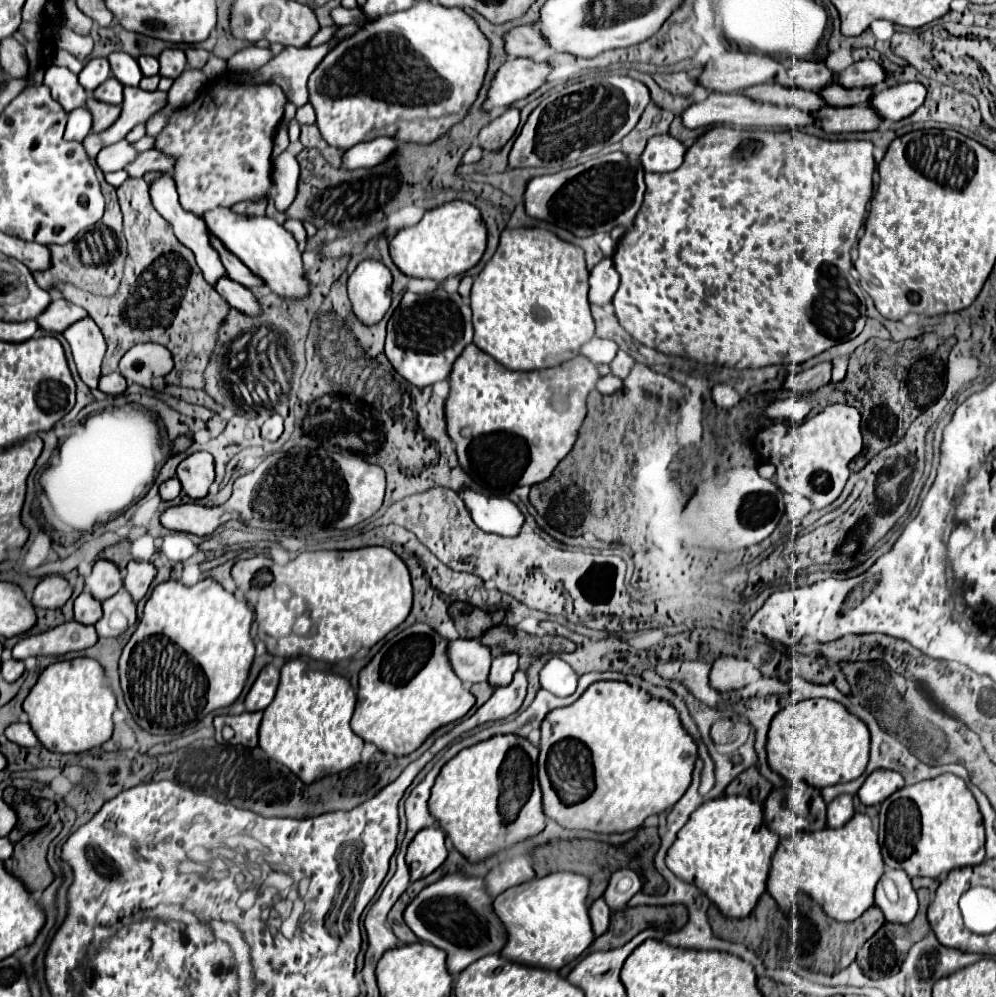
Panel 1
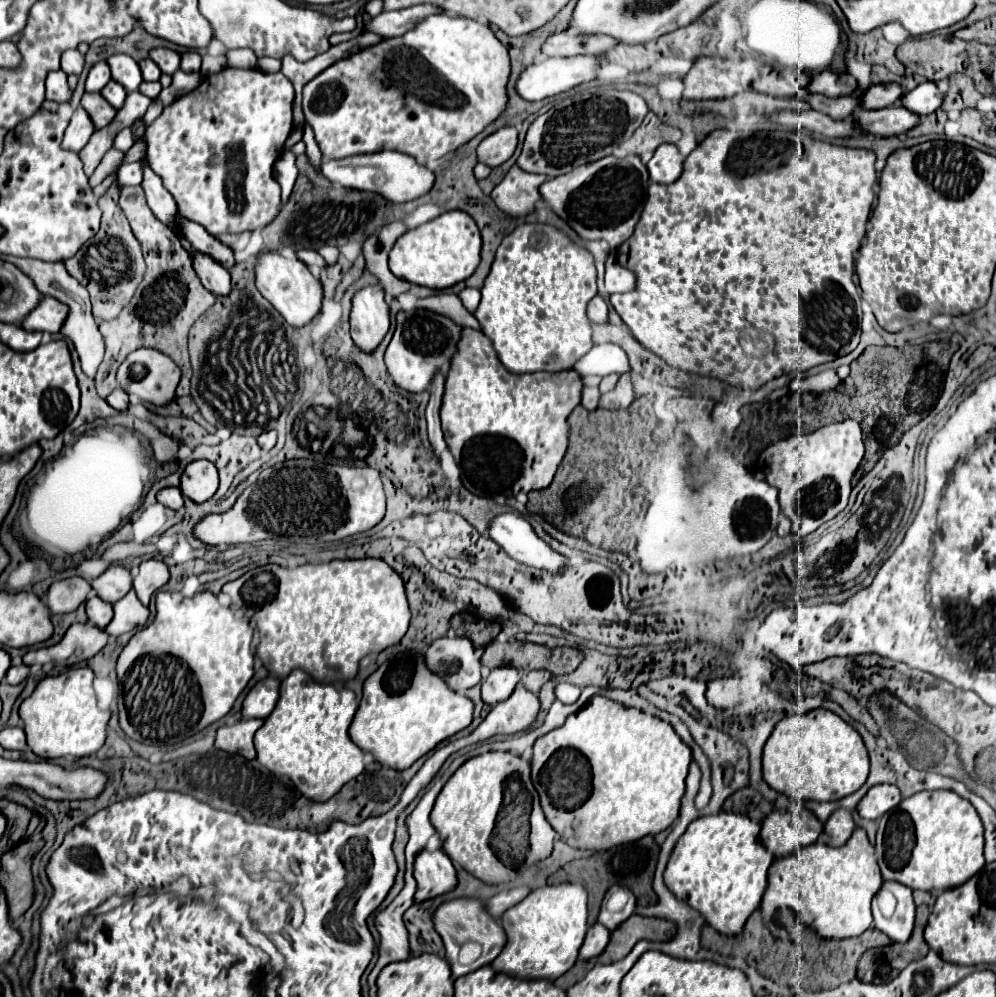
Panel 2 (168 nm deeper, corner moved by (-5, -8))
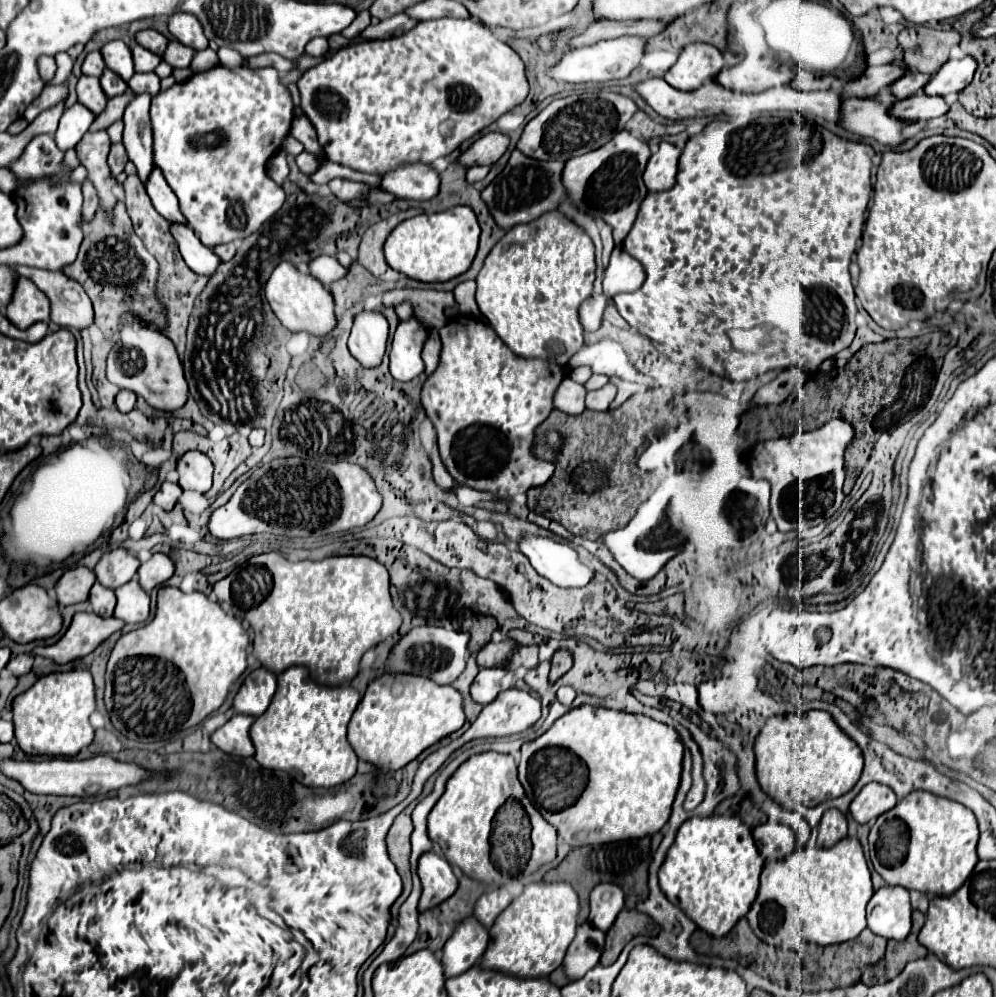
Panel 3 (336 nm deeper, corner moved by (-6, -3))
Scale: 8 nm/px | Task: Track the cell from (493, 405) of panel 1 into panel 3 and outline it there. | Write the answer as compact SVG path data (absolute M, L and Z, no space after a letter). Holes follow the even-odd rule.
M465 315L453 317L441 331L441 359L421 389L421 405L437 429L437 447L449 475L459 485L487 491L497 499L527 493L527 489L543 485L553 475L555 465L539 461L531 455L533 431L553 411L553 393L565 377L563 367L543 359L525 359L513 355L499 339L491 325Z

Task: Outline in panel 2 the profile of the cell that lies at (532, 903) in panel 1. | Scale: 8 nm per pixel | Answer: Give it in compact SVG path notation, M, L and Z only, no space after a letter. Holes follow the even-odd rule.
M562 882L532 890L522 902L502 914L508 942L504 952L492 962L496 972L524 980L556 980L578 960L578 952L588 932L588 892L582 884Z

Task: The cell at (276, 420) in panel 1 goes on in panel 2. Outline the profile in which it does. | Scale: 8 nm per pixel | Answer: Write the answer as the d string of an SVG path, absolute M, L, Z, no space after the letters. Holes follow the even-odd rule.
M270 430L270 432L260 434L260 436L258 436L258 444L260 444L260 448L262 448L264 452L272 450L272 448L276 446L276 430Z

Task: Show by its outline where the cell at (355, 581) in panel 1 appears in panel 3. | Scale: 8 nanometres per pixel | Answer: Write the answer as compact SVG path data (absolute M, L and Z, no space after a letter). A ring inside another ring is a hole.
M271 551L271 553L255 555L255 557L251 557L247 563L239 565L235 571L229 573L229 577L221 579L219 585L213 587L213 591L217 591L217 587L229 587L229 591L233 591L233 585L239 585L239 587L235 587L235 593L239 591L239 597L241 597L241 599L245 599L245 601L247 601L247 599L249 599L249 601L257 601L255 607L251 607L251 609L245 611L245 621L249 623L249 627L253 629L253 635L255 635L255 637L253 637L253 655L259 659L259 663L261 663L265 669L269 669L269 671L273 671L273 673L277 673L277 675L283 673L285 669L293 667L293 665L303 665L303 667L307 667L307 669L311 671L313 679L315 679L317 683L321 683L321 685L335 687L335 685L341 685L341 683L345 683L345 681L351 681L351 679L357 675L359 659L363 657L363 653L365 653L367 649L371 649L373 645L377 645L379 641L383 641L383 639L387 639L389 635L393 635L393 633L399 629L399 625L401 625L401 615L399 615L397 609L393 607L391 595L389 595L389 573L387 573L387 569L385 569L381 563L377 563L377 561L369 559L369 557L353 557L353 555L349 555L349 557L327 557L327 559L323 559L323 561L297 561L297 563L291 563L291 561L287 561L285 557L281 557L279 553ZM263 581L273 581L273 587L271 587L271 591L267 593L265 599L263 599Z

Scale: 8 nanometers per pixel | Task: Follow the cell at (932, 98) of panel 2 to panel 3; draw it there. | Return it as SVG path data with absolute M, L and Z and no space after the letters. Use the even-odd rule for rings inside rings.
M963 57L963 59L949 59L935 75L933 79L925 85L927 95L939 95L939 97L951 97L963 91L977 69L977 61L973 57Z

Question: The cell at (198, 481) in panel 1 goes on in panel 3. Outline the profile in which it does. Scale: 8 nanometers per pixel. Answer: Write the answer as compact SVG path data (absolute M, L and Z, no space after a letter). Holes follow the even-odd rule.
M187 451L177 461L177 473L181 489L193 489L199 493L207 493L211 489L213 463L201 451Z

